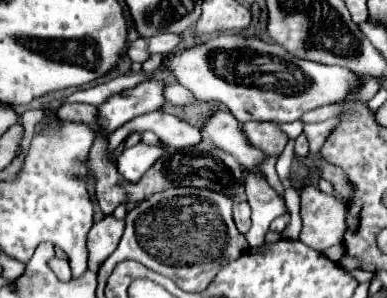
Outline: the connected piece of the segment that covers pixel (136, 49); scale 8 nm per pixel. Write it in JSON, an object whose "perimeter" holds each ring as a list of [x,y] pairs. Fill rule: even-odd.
{"perimeter":[[[138,38],[136,42],[132,42],[128,46],[128,56],[132,58],[132,62],[146,62],[150,58],[148,52],[148,40],[146,38]]]}

